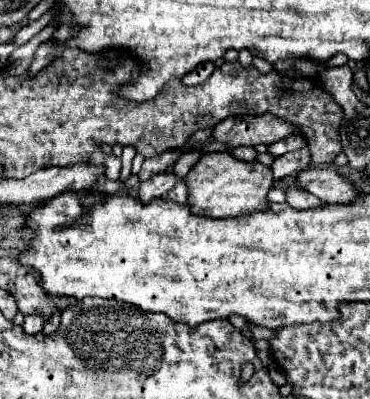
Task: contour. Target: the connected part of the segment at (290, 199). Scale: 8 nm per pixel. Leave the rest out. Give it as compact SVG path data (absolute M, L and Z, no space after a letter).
M300 187L286 189L286 203L294 209L310 209L310 207L324 205L320 199L314 199L314 195L310 195L306 189L300 189Z

